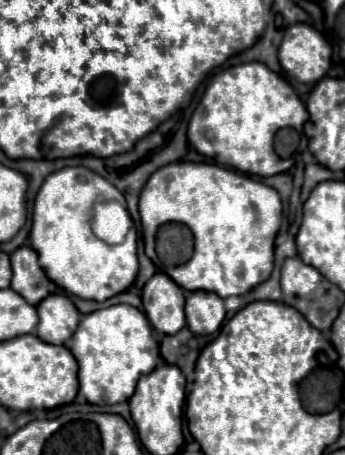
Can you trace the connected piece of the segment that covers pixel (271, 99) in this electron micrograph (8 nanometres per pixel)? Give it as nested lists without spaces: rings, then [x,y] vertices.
[[[256,61],[242,63],[242,65],[228,67],[220,73],[216,73],[208,86],[210,87],[206,88],[200,99],[200,105],[188,125],[188,141],[202,155],[218,157],[226,165],[230,165],[242,173],[252,173],[252,175],[260,175],[260,177],[270,177],[270,175],[288,171],[294,165],[294,161],[280,159],[274,153],[274,135],[282,127],[294,127],[294,129],[302,131],[302,125],[308,121],[308,113],[306,113],[304,103],[294,93],[294,89],[278,73],[270,71],[264,63],[256,63]]]

